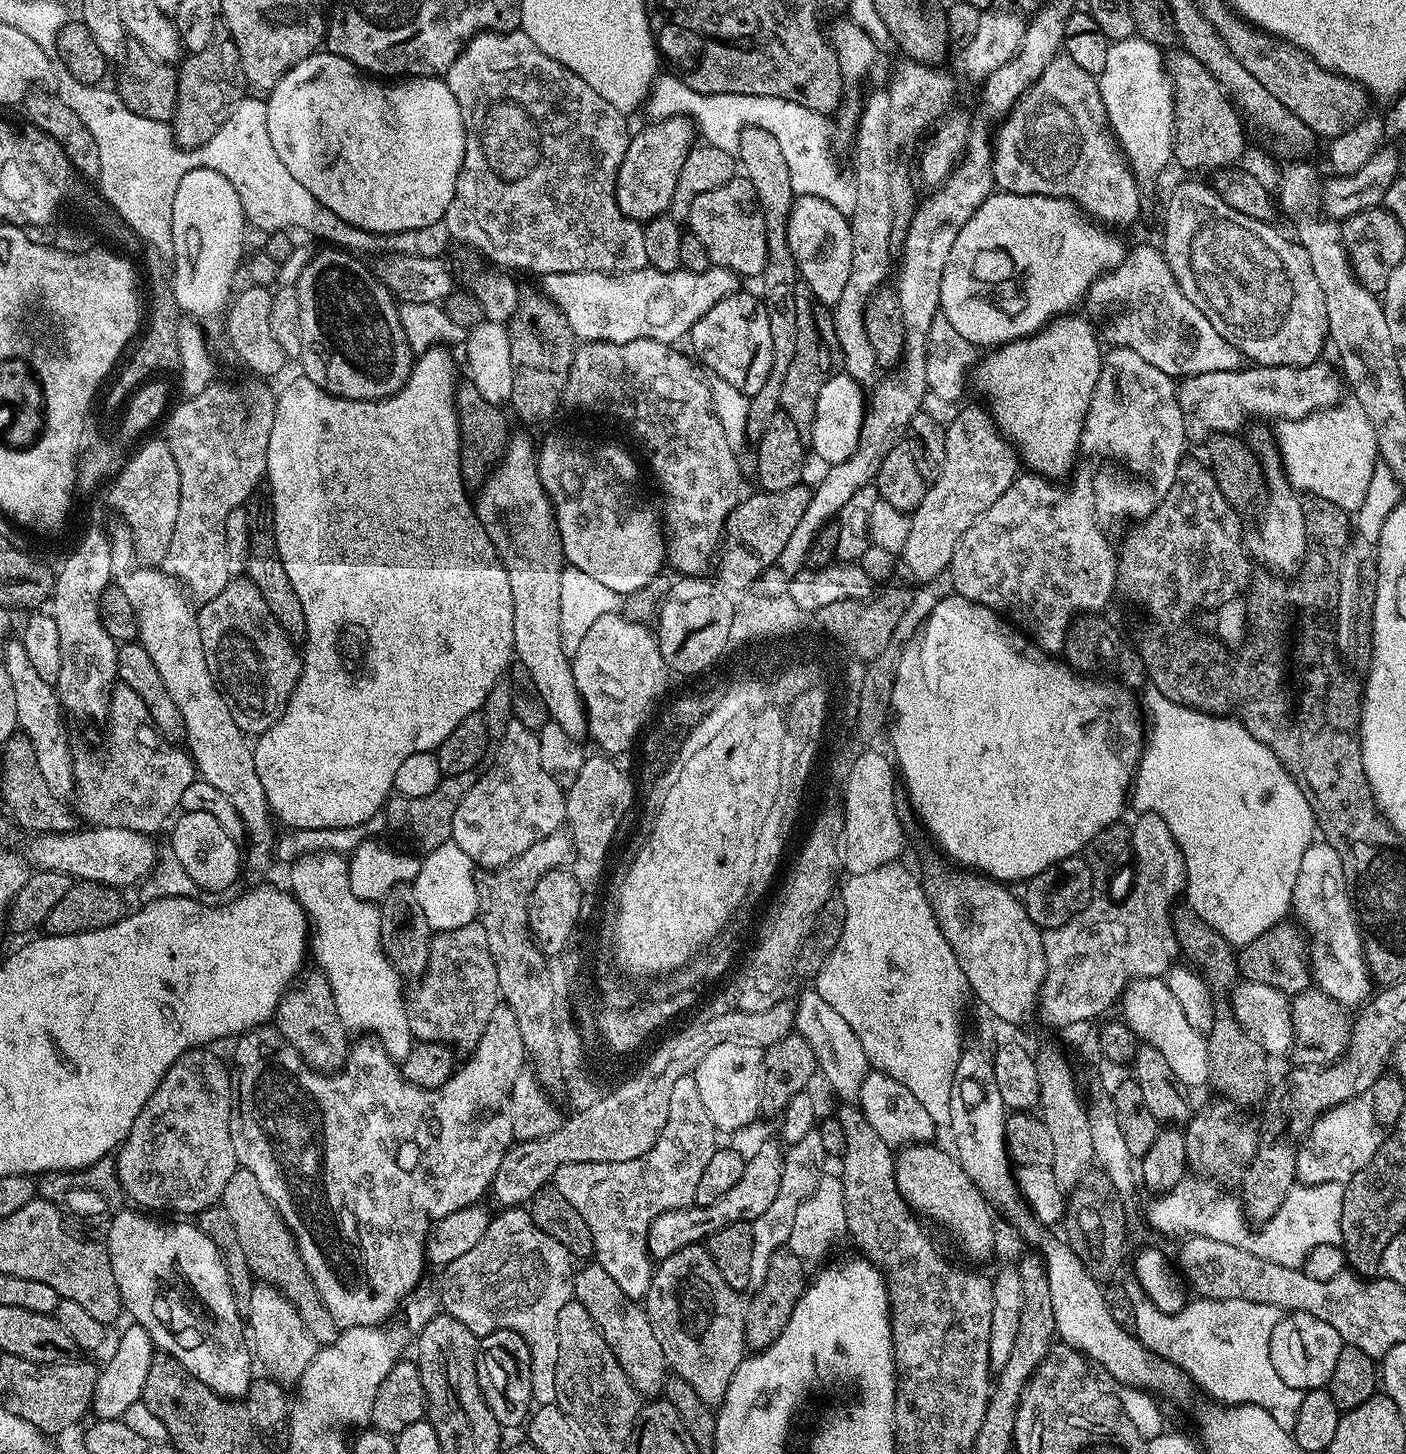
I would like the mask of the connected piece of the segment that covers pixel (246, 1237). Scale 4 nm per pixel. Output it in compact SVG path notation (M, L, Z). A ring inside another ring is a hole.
M237 1167L236 1172L230 1174L230 1182L226 1182L220 1204L226 1214L230 1214L230 1222L234 1222L234 1231L238 1233L238 1242L242 1242L242 1251L246 1254L246 1262L253 1277L257 1281L274 1285L292 1303L294 1310L298 1310L298 1318L306 1322L306 1330L310 1330L317 1345L334 1342L338 1335L334 1318L330 1318L330 1310L326 1310L326 1302L322 1294L318 1294L318 1286L314 1286L306 1270L306 1262L302 1262L302 1254L292 1231L270 1198L266 1198L262 1186L258 1186L258 1178L254 1178L248 1168Z

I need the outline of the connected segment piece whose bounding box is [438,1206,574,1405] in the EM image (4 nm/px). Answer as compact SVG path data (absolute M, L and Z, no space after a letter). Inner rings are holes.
M505 1207L501 1216L493 1215L482 1242L474 1250L462 1254L444 1269L444 1289L439 1289L438 1300L443 1311L462 1322L477 1337L494 1330L514 1330L526 1342L532 1359L532 1399L537 1405L556 1404L558 1394L558 1310L573 1299L572 1277L574 1257L562 1242L554 1242L532 1221L531 1211L523 1207Z

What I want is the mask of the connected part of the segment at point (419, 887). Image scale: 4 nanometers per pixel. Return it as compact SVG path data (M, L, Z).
M452 841L436 847L421 859L419 872L412 881L412 889L431 931L457 929L458 926L468 925L477 919L480 903L475 877L476 868L471 858Z

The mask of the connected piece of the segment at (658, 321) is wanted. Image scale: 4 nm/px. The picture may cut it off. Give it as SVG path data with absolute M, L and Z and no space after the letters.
M716 265L700 272L681 268L658 271L649 267L622 273L550 272L541 280L541 293L562 312L573 336L585 343L607 344L652 340L675 345L691 333L694 322L710 306L740 288L736 273Z

